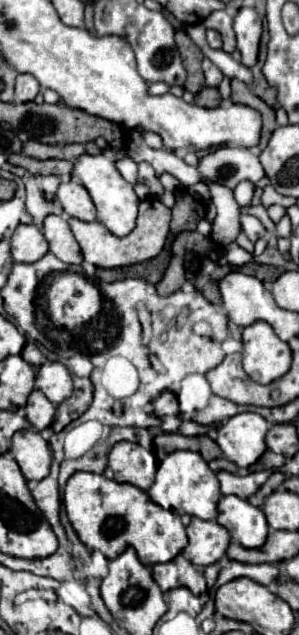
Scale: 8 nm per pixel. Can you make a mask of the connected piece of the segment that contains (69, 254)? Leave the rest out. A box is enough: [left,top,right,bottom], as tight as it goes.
[43,216,83,264]

